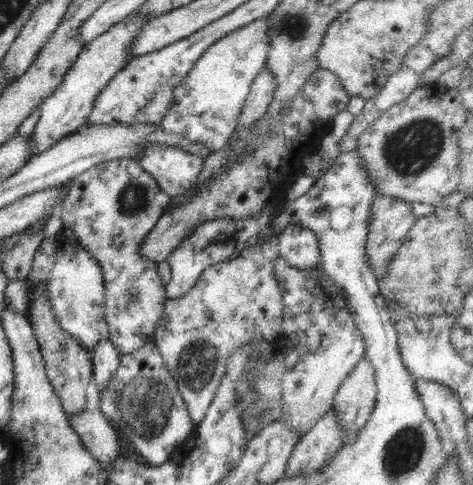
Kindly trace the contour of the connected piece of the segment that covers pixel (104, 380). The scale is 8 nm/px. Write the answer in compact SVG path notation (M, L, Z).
M104 339L100 341L94 348L94 351L91 352L91 360L93 363L93 374L94 379L96 379L96 387L99 389L99 397L100 392L106 388L106 386L111 385L112 378L114 377L117 367L119 366L121 359L121 352L116 349L116 347L112 344L110 339Z

